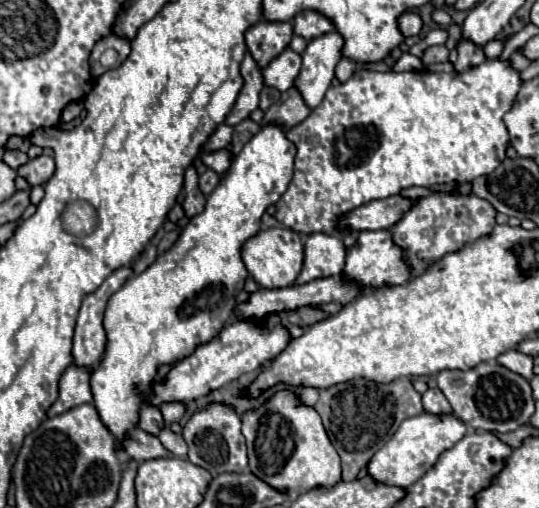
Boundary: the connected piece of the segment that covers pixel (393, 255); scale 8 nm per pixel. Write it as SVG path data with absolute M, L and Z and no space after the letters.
M388 229L382 231L360 231L354 247L348 249L346 253L346 267L344 267L344 277L358 281L364 289L378 289L384 283L388 285L404 285L412 275L410 265L406 265L402 257L402 249L394 245L392 233Z

